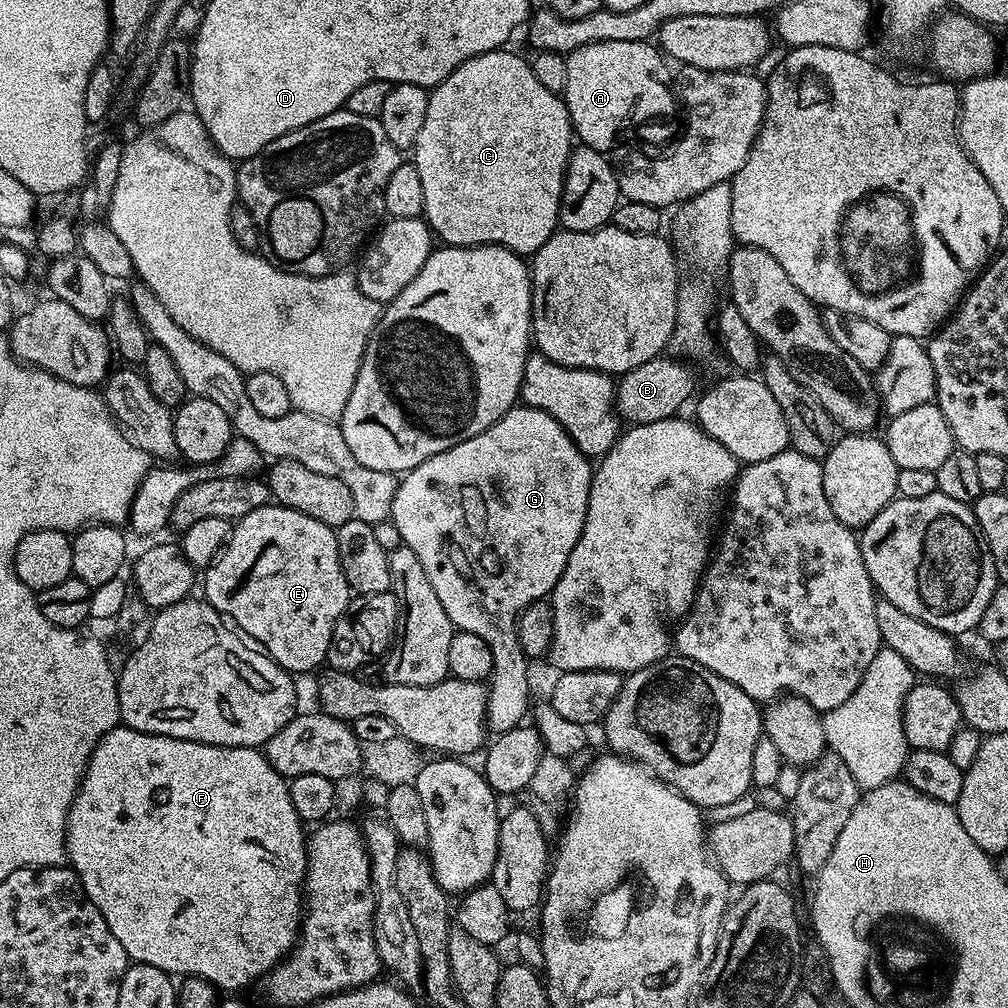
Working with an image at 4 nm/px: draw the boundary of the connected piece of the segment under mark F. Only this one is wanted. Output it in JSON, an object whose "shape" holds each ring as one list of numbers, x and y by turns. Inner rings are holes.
{"shape":[[117,726,111,728,107,734,98,742,98,746,90,754,90,762,84,771,84,777,80,779,80,788,76,791,74,802,68,811,68,825,66,826,66,838,64,845,68,851,66,860,70,865,76,877,80,880,80,885,84,887,84,892,90,898,90,902,94,902,94,906,98,906,98,914,102,914,102,918,106,918,106,926,110,926,110,934,114,934,114,938,118,938,118,942,122,942,122,950,126,950,129,961,137,964,149,964,150,966,158,966,158,970,167,972,173,978,187,978,189,976,197,976,203,980,208,980,221,993,236,994,239,988,248,988,252,983,259,981,268,975,285,956,292,950,293,944,298,939,300,925,302,922,302,885,304,883,304,871,308,868,308,846,306,843,305,825,300,819,298,810,294,810,294,802,290,802,290,790,288,789,288,780,278,774,268,761,260,748,223,748,222,746,214,746,213,744,199,744,193,740,179,740,178,738,170,738,169,736,151,736,149,732,139,732,127,726]]}

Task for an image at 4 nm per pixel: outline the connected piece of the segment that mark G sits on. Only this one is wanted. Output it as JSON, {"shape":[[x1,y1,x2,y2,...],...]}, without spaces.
{"shape":[[514,406,502,418,498,418,498,422,482,430,482,434,474,434,474,438,466,438,466,442,458,442,458,446,450,446,450,450,442,450,442,454,434,454,434,458,426,458,426,462,422,462,417,468,403,473,402,479,396,485,390,519,394,526,398,526,403,547,418,554,418,562,422,562,422,567,426,569,426,578,430,578,430,586,434,586,434,594,438,594,442,610,446,610,453,629,478,634,478,638,482,638,482,642,490,646,493,673,508,672,508,680,512,684,527,682,530,664,516,633,520,612,526,610,526,606,530,606,535,600,545,599,558,582,558,578,562,578,562,570,566,570,570,554,584,529,593,471,589,457,585,456,582,450,578,450,570,434,566,434,566,430,557,420,550,418,550,414,537,408]]}

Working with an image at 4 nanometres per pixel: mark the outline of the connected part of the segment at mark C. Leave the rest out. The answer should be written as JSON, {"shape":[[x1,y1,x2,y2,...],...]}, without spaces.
{"shape":[[509,50,487,52,481,56,462,62,454,71,431,89,426,106,426,119,422,131,418,134,418,142,414,149,414,163,418,170,418,178,422,178,422,198,424,199,424,215,429,228,437,237,440,236,445,245,454,248,473,248,479,244,503,244,512,252,528,258,552,237,560,223,560,199,564,189,564,175,568,169,568,159,572,157,574,133,568,107,557,93,546,90,538,78,534,78,534,70,527,59,515,56]]}

